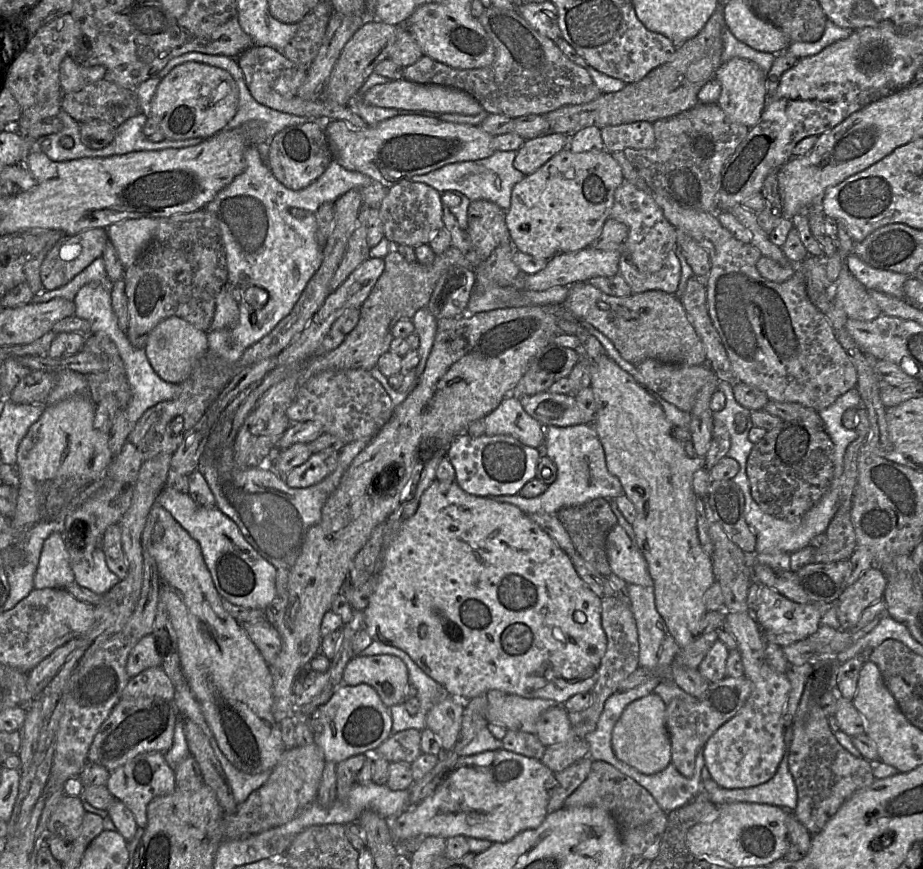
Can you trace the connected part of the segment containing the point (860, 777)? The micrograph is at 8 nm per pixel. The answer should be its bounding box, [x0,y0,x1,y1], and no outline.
[788,657,875,836]

